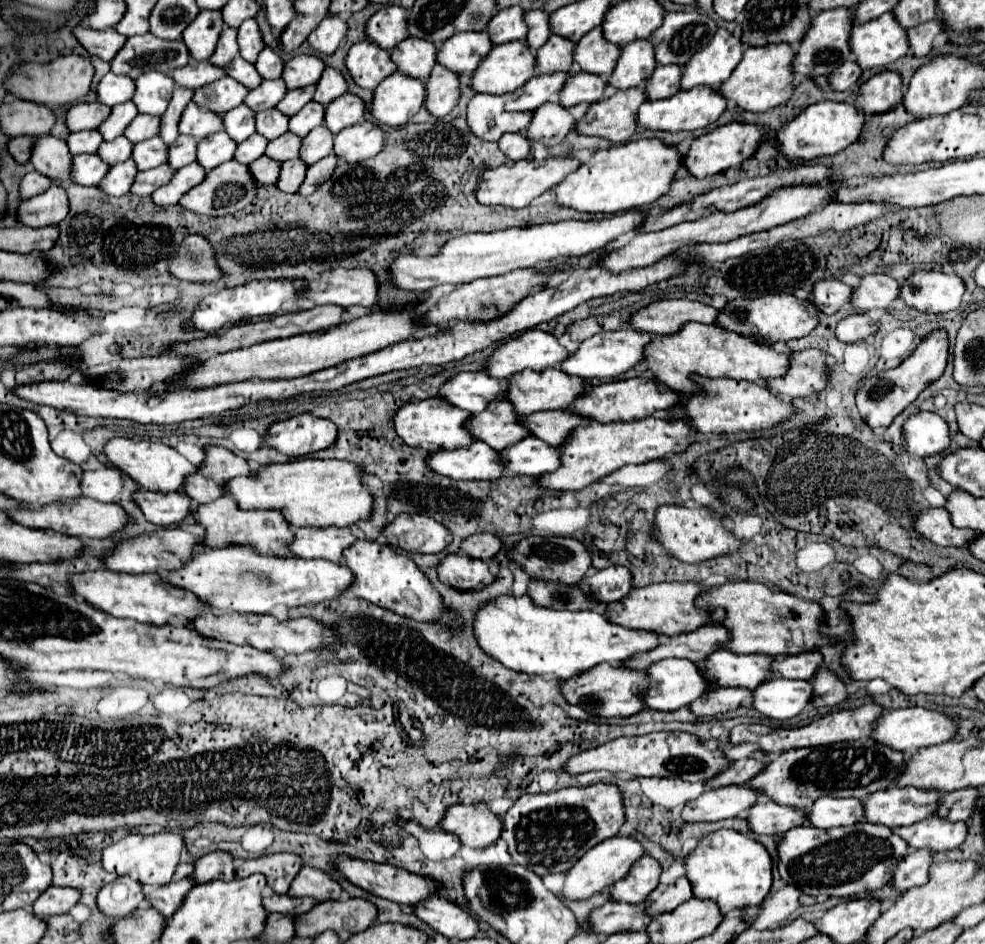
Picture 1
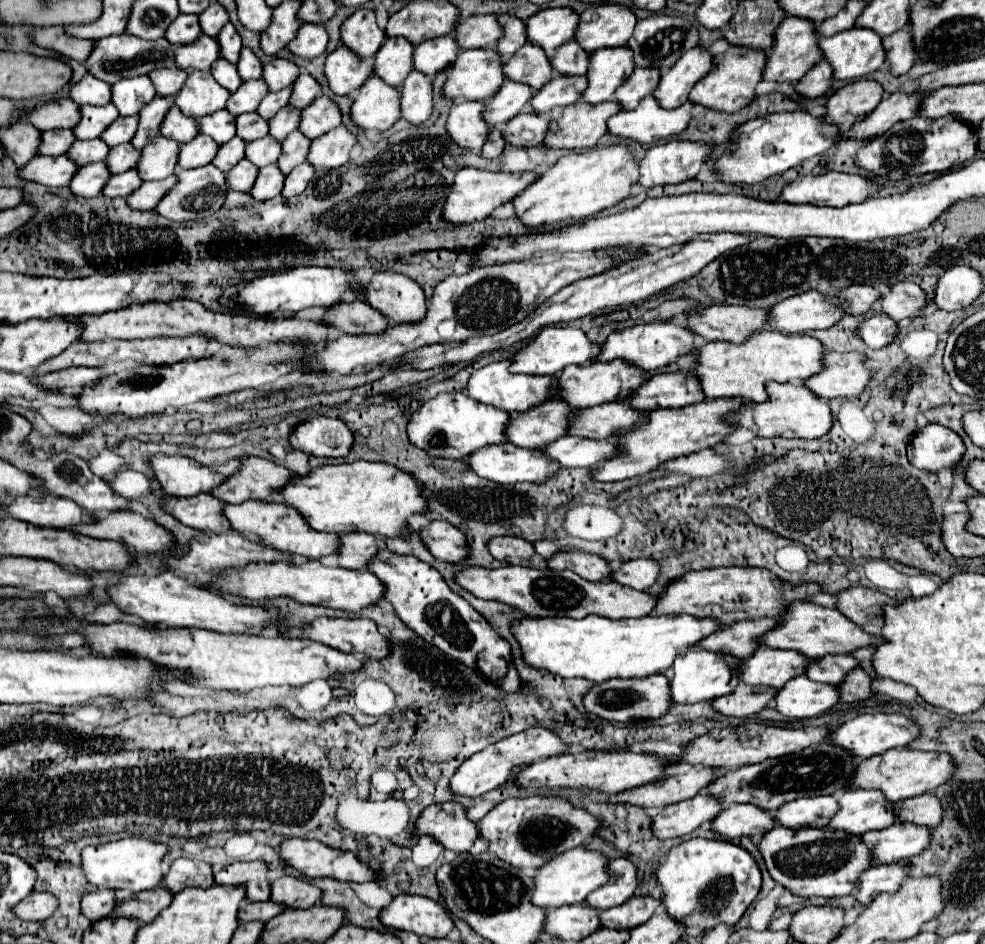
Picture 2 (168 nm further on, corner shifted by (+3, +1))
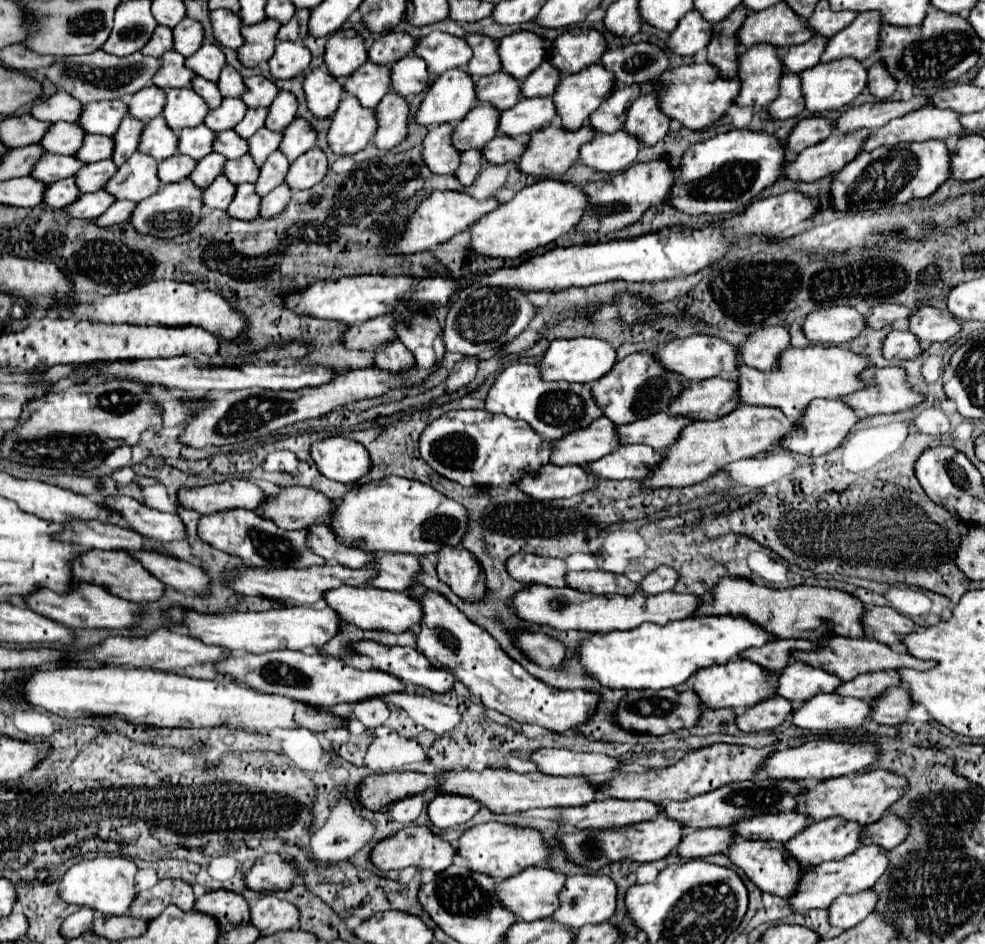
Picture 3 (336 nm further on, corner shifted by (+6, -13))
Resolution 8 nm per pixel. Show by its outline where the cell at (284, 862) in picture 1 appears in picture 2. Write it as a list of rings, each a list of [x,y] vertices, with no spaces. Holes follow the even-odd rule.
[[[235,862],[231,864],[231,876],[215,876],[215,882],[245,886],[249,902],[263,902],[271,896],[267,866],[263,862]]]

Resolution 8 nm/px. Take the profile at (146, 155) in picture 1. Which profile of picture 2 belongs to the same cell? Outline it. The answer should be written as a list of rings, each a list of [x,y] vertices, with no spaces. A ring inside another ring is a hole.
[[[119,144],[109,150],[109,156],[105,158],[105,166],[111,174],[121,174],[131,168],[135,168],[141,152],[135,150],[131,144]]]

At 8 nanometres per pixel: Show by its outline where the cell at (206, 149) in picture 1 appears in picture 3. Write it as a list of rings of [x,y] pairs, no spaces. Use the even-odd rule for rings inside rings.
[[[182,154],[178,156],[170,156],[166,160],[160,162],[158,166],[158,176],[164,184],[170,184],[170,182],[180,182],[182,178],[188,178],[194,170],[198,162],[194,158],[186,158]]]

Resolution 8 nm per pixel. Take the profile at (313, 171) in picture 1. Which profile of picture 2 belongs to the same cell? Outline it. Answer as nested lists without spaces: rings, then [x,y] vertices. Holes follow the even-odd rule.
[[[307,162],[299,164],[297,168],[293,168],[293,172],[289,172],[287,178],[285,178],[285,186],[281,190],[281,196],[283,198],[299,196],[307,188],[307,182],[311,180],[313,172],[315,172],[315,168],[311,164],[307,164]]]

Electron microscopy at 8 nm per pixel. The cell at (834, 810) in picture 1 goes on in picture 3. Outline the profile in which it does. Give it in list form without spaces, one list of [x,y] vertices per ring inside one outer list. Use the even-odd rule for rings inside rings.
[[[788,812],[774,816],[764,814],[746,822],[738,822],[738,826],[734,826],[734,832],[746,840],[774,840],[784,844],[806,830],[806,826],[810,826],[810,818],[806,814]]]

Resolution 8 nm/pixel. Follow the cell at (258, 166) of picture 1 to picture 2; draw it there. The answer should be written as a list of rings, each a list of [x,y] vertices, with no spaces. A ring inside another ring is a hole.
[[[239,160],[227,174],[229,188],[237,192],[249,192],[249,188],[255,184],[257,178],[257,168],[249,160]]]

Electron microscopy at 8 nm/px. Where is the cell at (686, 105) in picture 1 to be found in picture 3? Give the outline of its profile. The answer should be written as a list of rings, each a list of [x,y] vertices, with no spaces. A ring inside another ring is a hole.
[[[628,130],[596,134],[592,142],[582,146],[580,162],[602,172],[616,172],[632,166],[640,148],[644,148],[642,140]]]

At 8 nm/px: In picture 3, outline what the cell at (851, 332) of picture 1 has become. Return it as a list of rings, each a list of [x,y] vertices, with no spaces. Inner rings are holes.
[[[894,330],[882,342],[882,356],[886,360],[910,360],[920,354],[922,354],[920,342],[910,332]]]

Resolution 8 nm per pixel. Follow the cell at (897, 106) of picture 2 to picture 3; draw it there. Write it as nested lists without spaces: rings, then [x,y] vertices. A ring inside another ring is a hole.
[[[870,130],[832,134],[824,142],[806,148],[794,162],[786,162],[788,168],[784,176],[788,176],[790,180],[814,182],[828,174],[836,174],[860,152],[864,152],[866,138],[870,138]]]

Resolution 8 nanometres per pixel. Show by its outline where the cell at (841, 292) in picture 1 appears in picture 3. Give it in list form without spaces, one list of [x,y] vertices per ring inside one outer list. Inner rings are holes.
[[[886,302],[886,304],[872,306],[870,312],[868,312],[864,318],[866,318],[866,324],[868,324],[870,328],[880,330],[880,328],[892,324],[892,322],[898,320],[898,318],[908,318],[910,312],[912,312],[912,310],[906,308],[906,306],[898,306],[898,304],[888,304],[888,302]]]

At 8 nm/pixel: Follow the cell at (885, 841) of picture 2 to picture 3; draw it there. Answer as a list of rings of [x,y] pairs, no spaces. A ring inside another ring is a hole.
[[[862,846],[854,854],[848,854],[842,860],[824,862],[810,870],[798,884],[796,894],[788,900],[788,904],[794,908],[794,912],[806,912],[812,908],[828,908],[834,898],[840,894],[856,894],[862,890],[868,890],[876,884],[876,880],[890,868],[890,860],[886,852],[880,846]]]

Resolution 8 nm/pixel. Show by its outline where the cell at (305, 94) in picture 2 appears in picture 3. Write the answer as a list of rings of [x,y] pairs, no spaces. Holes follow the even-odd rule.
[[[282,90],[270,106],[270,114],[266,118],[266,128],[282,132],[296,118],[296,110],[298,110],[298,98],[292,92]]]

